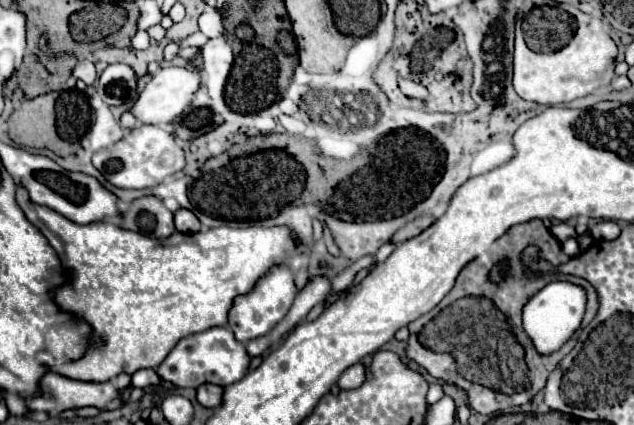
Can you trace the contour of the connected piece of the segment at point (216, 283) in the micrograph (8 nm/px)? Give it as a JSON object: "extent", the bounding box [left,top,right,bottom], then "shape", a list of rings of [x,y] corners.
{"extent":[17,187,299,381],"shape":[[[19,187],[17,189],[17,203],[27,215],[27,219],[43,231],[49,239],[51,247],[61,257],[61,265],[67,269],[67,283],[55,291],[55,303],[69,313],[85,319],[93,325],[93,345],[75,363],[57,363],[51,365],[51,371],[59,375],[67,375],[69,379],[79,381],[109,381],[119,373],[133,375],[143,367],[157,369],[167,353],[179,343],[183,337],[205,331],[209,327],[223,327],[229,319],[229,309],[237,295],[251,293],[255,283],[269,273],[275,265],[289,263],[289,257],[297,253],[299,241],[295,239],[293,231],[285,225],[264,227],[250,225],[247,227],[219,227],[203,229],[199,233],[173,233],[171,245],[161,239],[151,239],[127,229],[121,229],[113,223],[87,223],[77,225],[71,223],[67,217],[51,211],[47,207],[39,207],[31,203],[29,193]]]}

